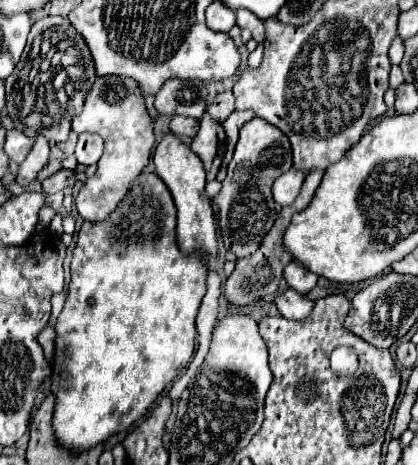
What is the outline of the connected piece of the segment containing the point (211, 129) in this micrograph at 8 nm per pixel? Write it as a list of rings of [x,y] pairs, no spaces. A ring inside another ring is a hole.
[[[204,115],[202,123],[200,123],[200,131],[194,137],[190,149],[202,159],[202,163],[206,167],[208,181],[216,179],[218,167],[224,157],[224,143],[226,143],[224,127],[218,121],[214,121],[212,117]]]

